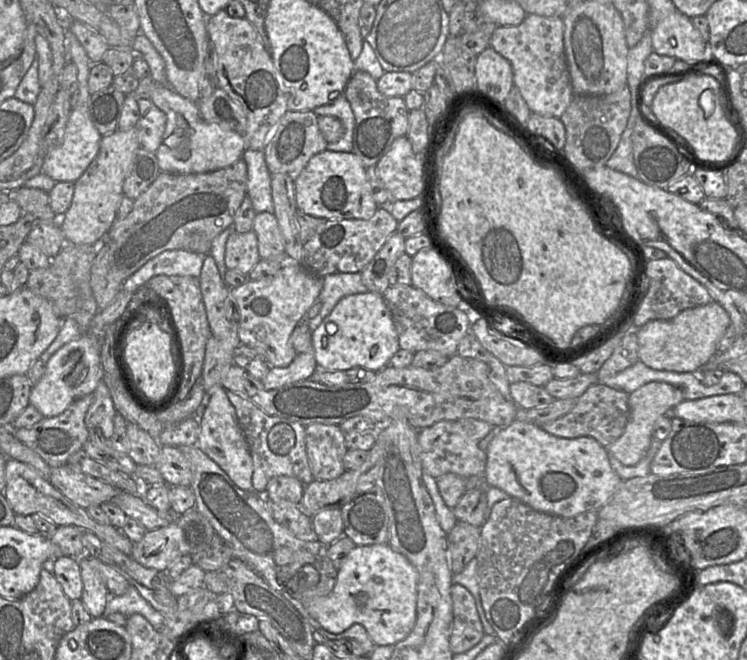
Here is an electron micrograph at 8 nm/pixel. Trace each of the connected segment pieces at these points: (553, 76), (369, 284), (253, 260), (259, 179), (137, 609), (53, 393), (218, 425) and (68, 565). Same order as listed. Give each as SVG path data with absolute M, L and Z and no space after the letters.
M529 14L516 26L497 26L490 39L490 47L512 65L513 83L533 113L558 117L564 113L574 97L567 58L563 45L564 23L562 17L544 17Z
M396 233L391 235L373 259L360 272L362 282L369 292L382 294L394 285L411 285L411 260L405 252L405 238Z
M252 230L228 236L224 255L228 270L249 273L260 260L257 237Z
M246 149L242 160L247 166L247 187L244 202L246 200L256 212L273 213L272 174L268 169L263 152Z
M129 586L123 595L110 596L103 616L107 616L110 613L121 613L125 616L139 614L156 631L161 630L165 619L164 615L155 610L133 586Z
M81 334L76 340L59 348L51 355L45 365L42 378L32 386L29 403L44 418L62 414L75 400L90 395L102 378L97 343L91 335Z
M215 386L206 395L207 405L199 420L200 433L196 445L222 468L240 489L253 491L253 459L238 423L235 408L228 398L228 392L222 386Z
M60 556L52 560L45 568L61 584L65 595L71 600L80 600L83 593L83 582L78 559Z

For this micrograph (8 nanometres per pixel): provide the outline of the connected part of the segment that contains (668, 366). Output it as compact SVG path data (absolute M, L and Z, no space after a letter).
M716 301L680 312L670 320L652 320L637 331L639 360L656 370L698 372L717 353L717 345L731 325L728 312Z

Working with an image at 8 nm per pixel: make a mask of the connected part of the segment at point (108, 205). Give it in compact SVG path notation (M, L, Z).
M135 129L121 130L102 137L97 156L74 182L74 194L70 207L63 215L57 215L56 223L68 243L78 246L94 246L101 243L118 218L118 209L124 198L123 183L133 162L135 153L141 148Z

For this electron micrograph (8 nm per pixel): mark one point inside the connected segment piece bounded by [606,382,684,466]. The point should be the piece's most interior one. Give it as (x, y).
(647, 404)

